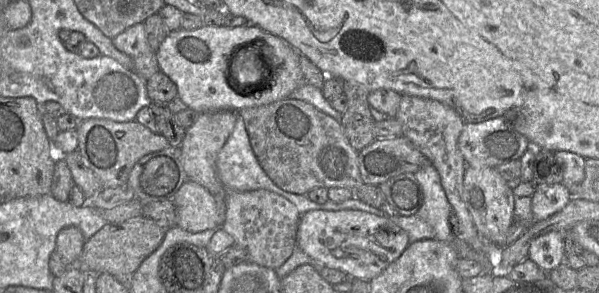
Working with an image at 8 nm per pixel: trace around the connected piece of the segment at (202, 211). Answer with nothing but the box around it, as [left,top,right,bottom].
[172,180,217,233]

